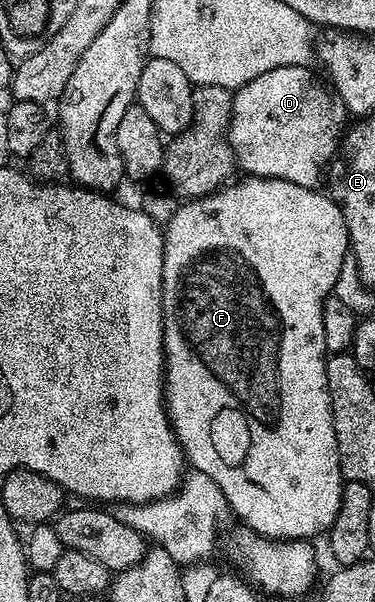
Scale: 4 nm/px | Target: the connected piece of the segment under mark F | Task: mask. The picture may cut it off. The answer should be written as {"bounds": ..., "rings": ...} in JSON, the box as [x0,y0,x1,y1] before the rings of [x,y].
{"bounds":[163,176,349,540],"rings":[[[254,176],[244,177],[244,182],[232,181],[224,185],[213,194],[206,194],[204,198],[192,198],[176,205],[175,214],[165,223],[165,241],[163,243],[163,352],[165,355],[165,405],[167,416],[171,419],[171,429],[175,431],[175,438],[182,447],[186,461],[196,470],[200,470],[213,484],[221,488],[225,496],[230,513],[235,513],[240,518],[246,529],[254,530],[261,538],[272,540],[311,540],[314,534],[322,535],[330,530],[337,512],[341,508],[341,496],[343,495],[343,473],[339,470],[339,445],[335,435],[333,424],[333,412],[331,411],[331,393],[327,383],[327,359],[329,353],[325,344],[325,324],[323,323],[323,303],[334,291],[335,281],[341,272],[342,262],[349,256],[349,239],[347,236],[347,221],[341,212],[341,208],[335,203],[334,198],[322,189],[293,184],[289,180],[280,178],[257,178]]]}

